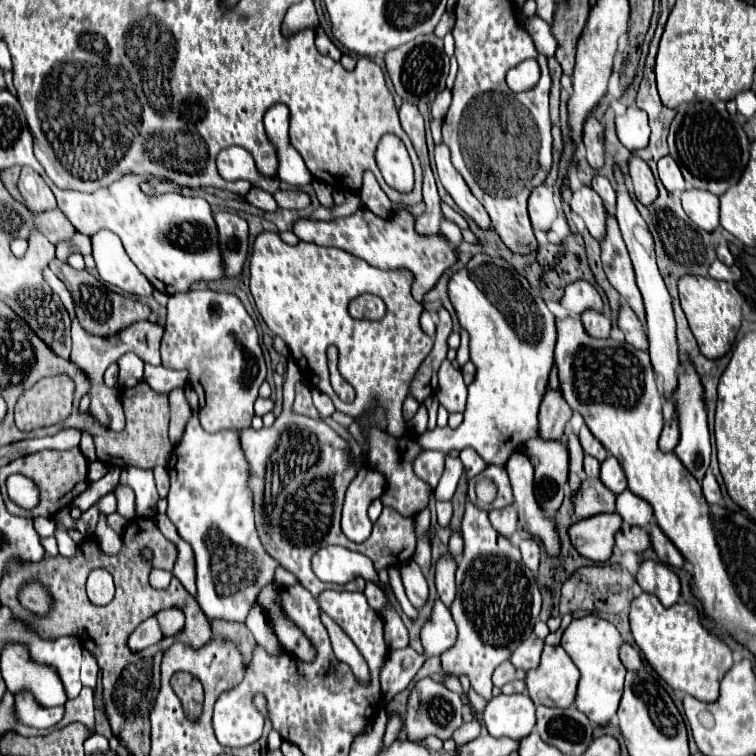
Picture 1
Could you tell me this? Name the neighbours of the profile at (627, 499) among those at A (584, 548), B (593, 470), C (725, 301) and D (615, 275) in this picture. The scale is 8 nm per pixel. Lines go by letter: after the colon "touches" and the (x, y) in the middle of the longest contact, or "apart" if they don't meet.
A: touches (620, 516)
B: apart
C: apart
D: apart

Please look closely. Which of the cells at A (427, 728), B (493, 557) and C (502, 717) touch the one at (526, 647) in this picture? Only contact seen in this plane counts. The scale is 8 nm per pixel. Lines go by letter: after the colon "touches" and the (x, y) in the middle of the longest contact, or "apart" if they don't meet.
A: apart
B: touches (520, 644)
C: apart

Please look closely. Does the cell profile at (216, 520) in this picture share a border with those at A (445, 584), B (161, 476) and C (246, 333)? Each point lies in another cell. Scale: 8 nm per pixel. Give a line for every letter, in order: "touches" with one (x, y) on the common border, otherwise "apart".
A: apart
B: touches (169, 482)
C: touches (216, 431)

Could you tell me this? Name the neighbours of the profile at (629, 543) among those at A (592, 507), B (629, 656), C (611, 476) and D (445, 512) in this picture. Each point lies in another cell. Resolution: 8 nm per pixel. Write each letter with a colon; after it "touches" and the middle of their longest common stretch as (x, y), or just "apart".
A: apart
B: apart
C: apart
D: apart

